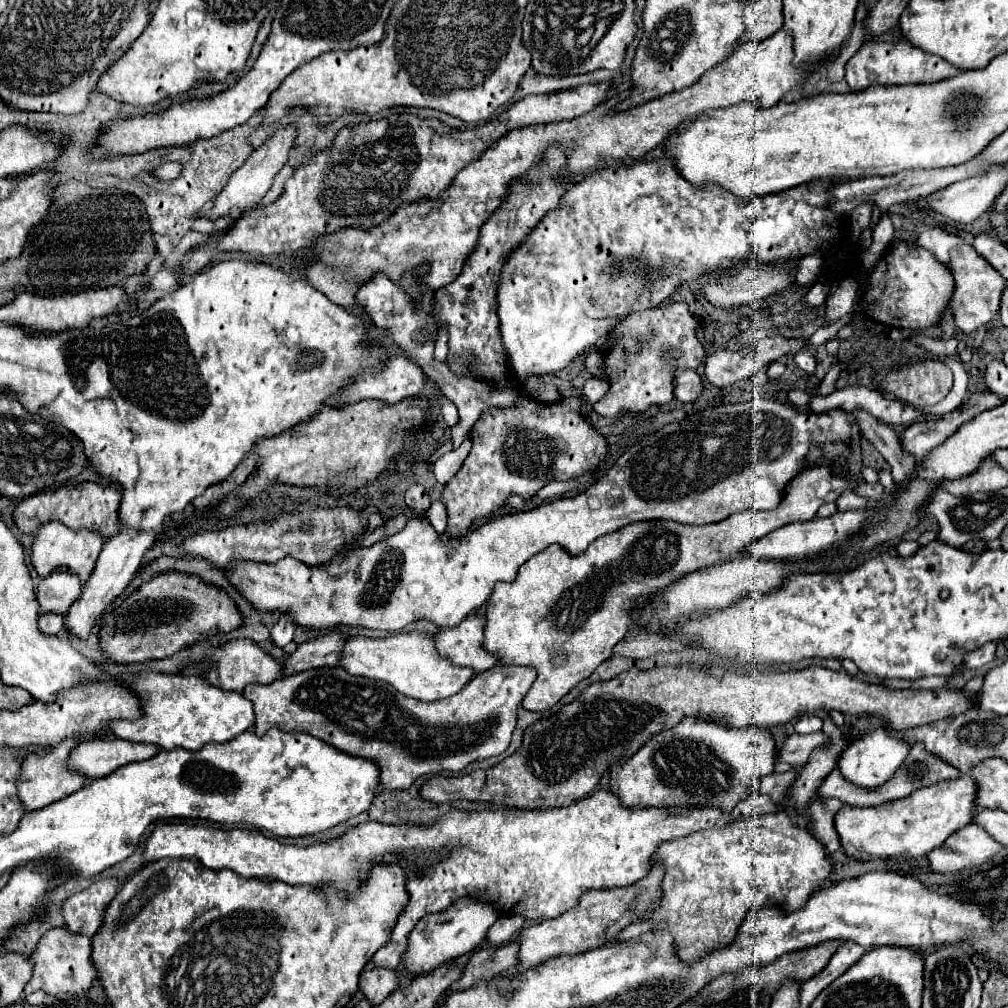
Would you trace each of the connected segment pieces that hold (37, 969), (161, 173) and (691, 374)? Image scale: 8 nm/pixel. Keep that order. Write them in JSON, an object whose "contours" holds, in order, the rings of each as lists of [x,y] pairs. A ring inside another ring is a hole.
{"contours":[[[[51,928],[39,940],[35,952],[31,954],[33,974],[25,986],[25,994],[43,990],[49,996],[75,996],[87,992],[97,978],[97,972],[91,962],[91,940],[87,936],[73,936],[67,928]]],[[[177,162],[161,164],[161,166],[155,170],[155,174],[157,174],[159,178],[163,178],[163,180],[173,180],[173,178],[179,176],[179,172],[181,172],[181,164],[177,164]]],[[[681,370],[675,374],[675,396],[681,402],[695,402],[703,396],[705,386],[695,370]]]]}

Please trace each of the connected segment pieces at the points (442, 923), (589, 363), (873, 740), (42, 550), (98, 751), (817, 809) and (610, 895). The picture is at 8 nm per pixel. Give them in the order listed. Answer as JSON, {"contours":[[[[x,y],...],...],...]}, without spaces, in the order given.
{"contours":[[[[469,898],[457,900],[445,912],[423,916],[423,920],[419,920],[419,924],[413,928],[407,950],[401,956],[401,964],[403,964],[401,972],[411,974],[413,978],[423,976],[447,962],[455,962],[459,956],[473,952],[485,940],[489,926],[497,918],[499,918],[499,912],[495,912],[491,904],[483,904],[479,900],[469,900]]],[[[591,348],[588,352],[585,360],[586,370],[593,376],[603,378],[605,381],[609,381],[605,374],[603,354],[595,348]]],[[[877,716],[861,718],[851,732],[857,732],[859,740],[853,742],[847,748],[847,752],[841,754],[839,764],[837,764],[841,776],[847,782],[865,790],[875,790],[875,788],[881,788],[883,784],[889,784],[891,776],[895,776],[895,772],[901,768],[909,752],[909,746],[903,740],[895,740],[893,736],[889,736],[889,728]]],[[[47,522],[43,524],[43,528],[39,528],[39,532],[35,534],[33,546],[31,546],[31,566],[35,568],[35,572],[45,578],[55,570],[71,570],[73,574],[79,576],[79,580],[87,580],[89,574],[93,572],[93,566],[97,562],[97,556],[103,548],[105,536],[95,534],[95,532],[87,532],[87,530],[71,530],[63,524],[55,524],[55,522]]],[[[119,738],[91,740],[81,742],[71,750],[67,766],[77,774],[95,780],[109,776],[111,772],[115,772],[125,764],[149,760],[157,752],[159,746],[155,744],[135,744]]],[[[817,798],[811,804],[811,812],[813,812],[813,832],[817,836],[817,840],[821,840],[821,844],[825,844],[827,854],[833,854],[835,850],[839,850],[839,836],[835,830],[835,814],[847,804],[843,804],[837,798]]],[[[655,866],[643,880],[639,880],[633,886],[615,888],[615,890],[587,890],[583,892],[575,908],[571,908],[571,912],[563,912],[557,918],[523,928],[517,936],[519,954],[517,954],[515,974],[523,974],[531,968],[537,968],[539,964],[545,964],[547,960],[553,960],[565,954],[577,956],[591,948],[603,946],[607,942],[607,936],[609,940],[615,938],[625,926],[631,924],[635,916],[651,912],[655,904],[655,896],[659,896],[661,878],[663,878],[663,872],[659,866]]]]}

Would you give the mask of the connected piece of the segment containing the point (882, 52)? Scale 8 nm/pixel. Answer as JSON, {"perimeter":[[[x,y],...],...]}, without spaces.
{"perimeter":[[[865,40],[865,44],[855,52],[847,62],[847,84],[851,92],[861,92],[869,86],[893,86],[893,84],[919,84],[919,82],[939,82],[951,76],[957,76],[961,70],[949,64],[947,60],[923,52],[917,46],[911,46],[907,40],[899,42],[875,42]]]}

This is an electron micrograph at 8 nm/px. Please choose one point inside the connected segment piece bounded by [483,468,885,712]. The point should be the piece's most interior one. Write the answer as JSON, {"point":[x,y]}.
{"point":[563,615]}

